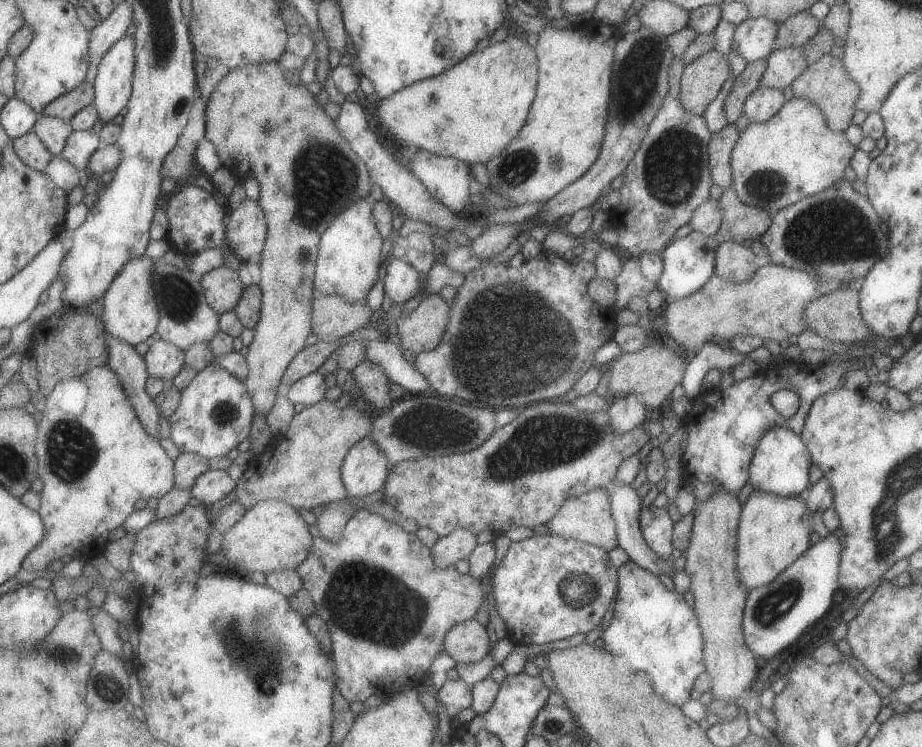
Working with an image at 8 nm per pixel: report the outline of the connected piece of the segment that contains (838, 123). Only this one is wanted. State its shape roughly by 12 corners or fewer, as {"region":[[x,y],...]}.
{"region":[[824,55],[793,80],[831,132],[850,126],[859,88]]}

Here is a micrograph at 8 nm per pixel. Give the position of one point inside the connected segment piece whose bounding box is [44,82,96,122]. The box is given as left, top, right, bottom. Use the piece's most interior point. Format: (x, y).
(68, 106)

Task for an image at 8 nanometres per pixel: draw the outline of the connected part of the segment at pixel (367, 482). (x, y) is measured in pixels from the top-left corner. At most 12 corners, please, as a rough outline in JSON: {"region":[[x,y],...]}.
{"region":[[368,435],[341,470],[350,498],[386,489],[389,460]]}

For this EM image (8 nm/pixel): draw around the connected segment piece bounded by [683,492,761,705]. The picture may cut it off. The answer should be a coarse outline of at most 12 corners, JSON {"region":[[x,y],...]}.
{"region":[[697,501],[683,566],[713,699],[734,705],[761,664],[735,576],[741,508]]}

